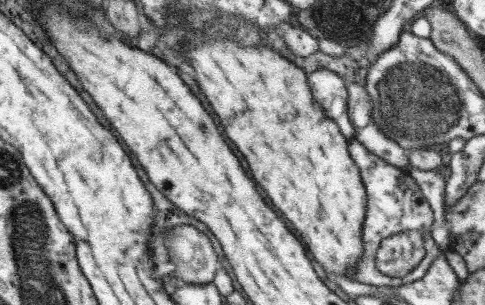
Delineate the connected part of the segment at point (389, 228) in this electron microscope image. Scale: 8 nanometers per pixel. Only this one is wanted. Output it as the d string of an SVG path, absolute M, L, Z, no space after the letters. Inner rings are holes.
M349 141L349 155L351 155L353 163L359 167L359 175L361 175L361 181L365 185L365 193L367 193L367 213L365 213L365 223L363 223L363 231L361 231L365 249L363 249L363 257L357 265L357 281L367 283L367 285L379 285L379 287L381 285L393 285L395 287L395 285L407 285L407 283L421 279L425 275L427 267L431 267L431 263L441 255L441 251L437 249L437 245L433 243L433 239L429 235L429 227L433 223L433 209L429 207L427 199L421 197L421 193L417 193L417 197L413 197L413 193L407 187L407 181L405 181L407 171L385 163L383 159L379 159L371 151L367 151L367 147L363 147L357 141ZM399 233L419 233L419 235L423 235L425 255L413 271L395 279L395 277L381 273L375 267L375 255L377 255L377 249L381 247L381 241L385 241L393 235L399 235Z

